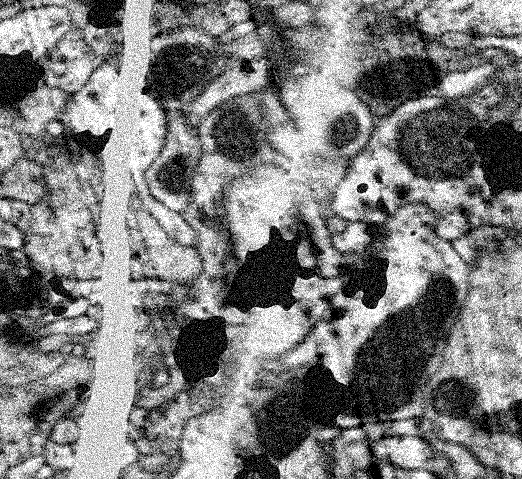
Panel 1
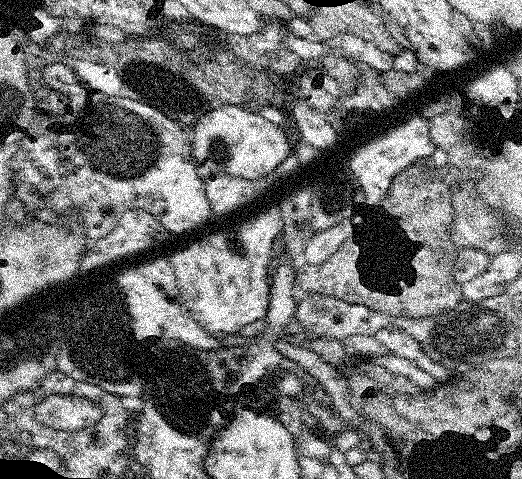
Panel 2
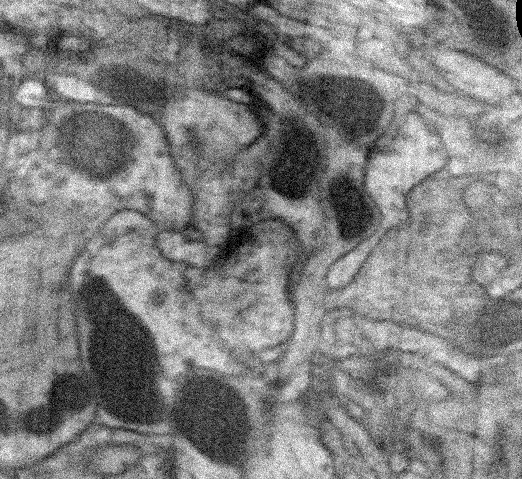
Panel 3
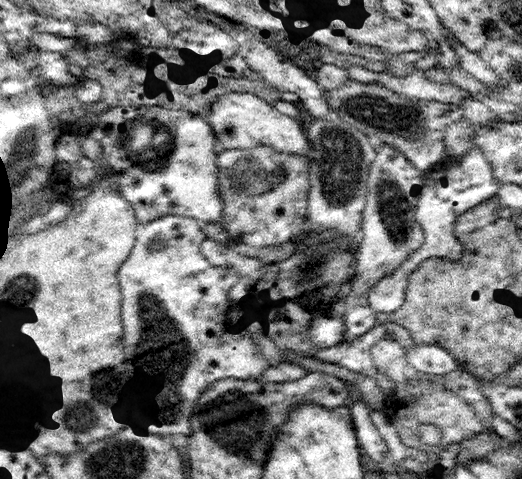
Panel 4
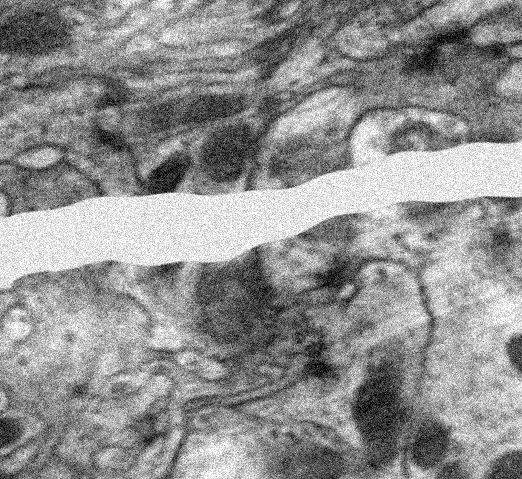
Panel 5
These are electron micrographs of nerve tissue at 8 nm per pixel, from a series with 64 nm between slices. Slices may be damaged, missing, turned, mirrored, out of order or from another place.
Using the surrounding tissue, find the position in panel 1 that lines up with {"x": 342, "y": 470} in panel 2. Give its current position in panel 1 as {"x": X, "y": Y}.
{"x": 136, "y": 441}

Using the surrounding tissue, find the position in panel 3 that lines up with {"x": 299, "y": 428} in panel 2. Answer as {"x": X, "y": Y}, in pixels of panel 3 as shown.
{"x": 340, "y": 447}

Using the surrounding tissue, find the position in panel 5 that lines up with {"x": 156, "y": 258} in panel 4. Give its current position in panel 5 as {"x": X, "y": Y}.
{"x": 397, "y": 305}

